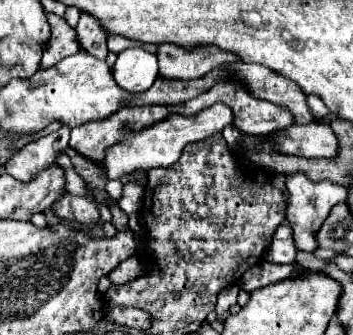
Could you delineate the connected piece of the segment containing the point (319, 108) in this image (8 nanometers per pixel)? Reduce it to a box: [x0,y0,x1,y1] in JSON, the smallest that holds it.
[307,94,329,120]

